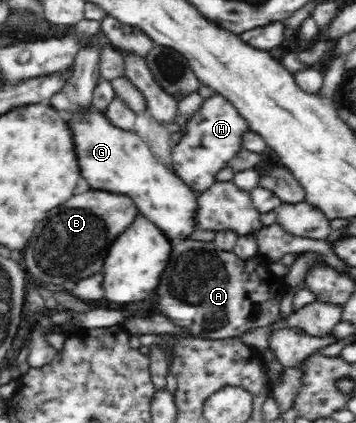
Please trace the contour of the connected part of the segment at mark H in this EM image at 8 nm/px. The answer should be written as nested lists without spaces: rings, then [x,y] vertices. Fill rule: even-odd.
[[[217,93],[204,100],[200,111],[193,118],[187,115],[186,122],[185,128],[175,128],[182,133],[186,129],[186,134],[172,150],[173,168],[187,186],[200,193],[211,189],[216,182],[215,175],[242,150],[242,135],[249,131],[249,126],[231,101]]]

